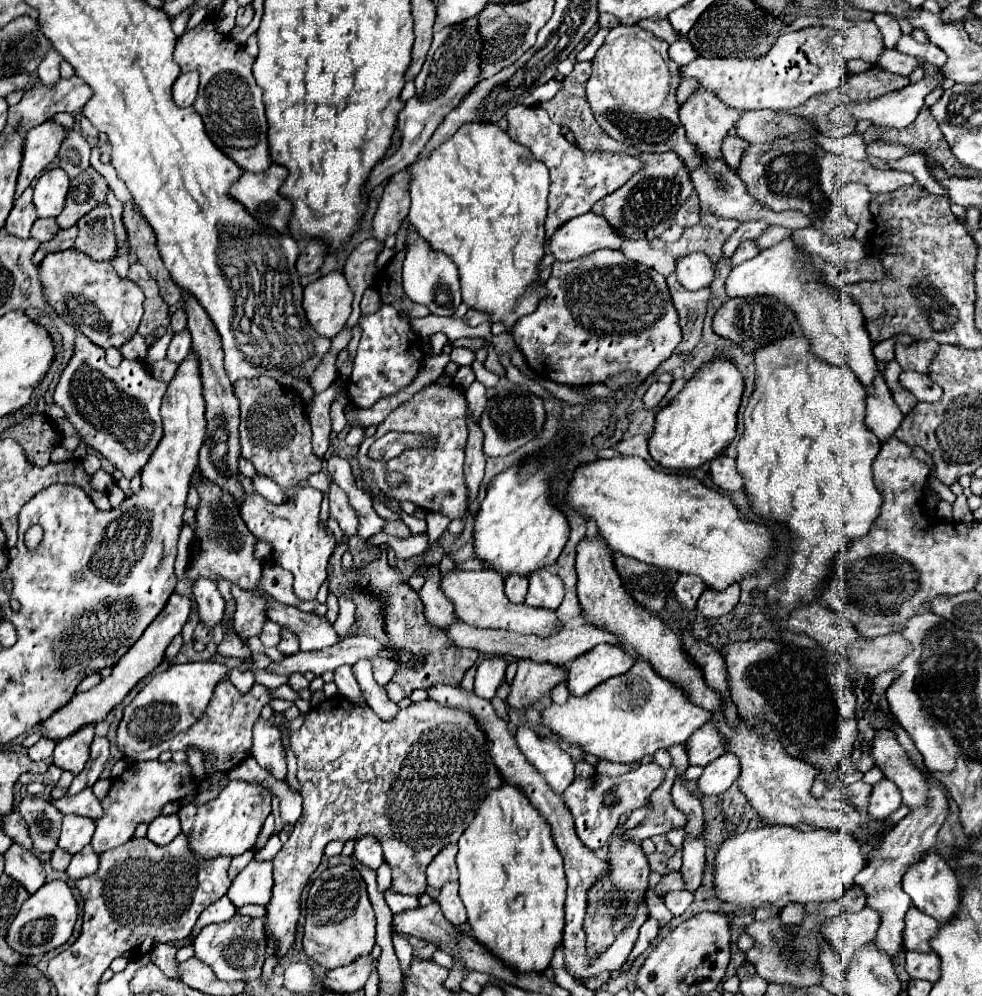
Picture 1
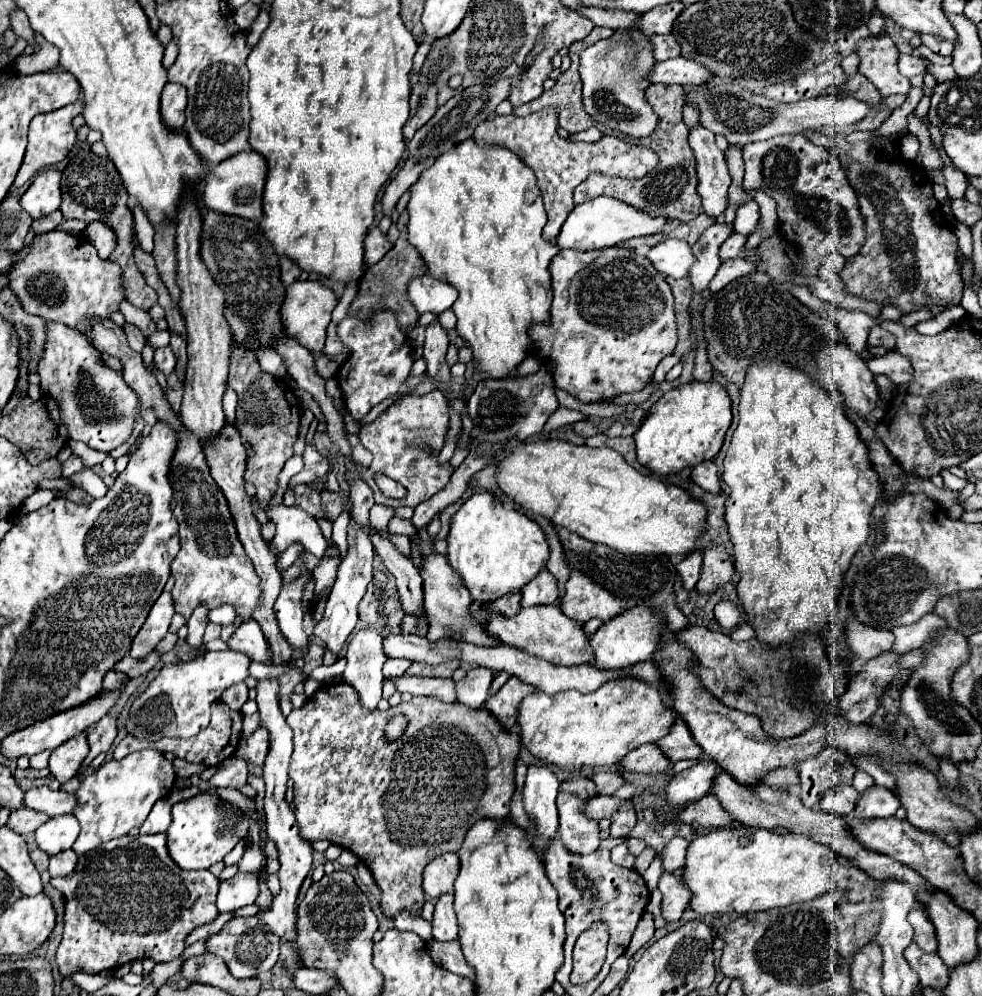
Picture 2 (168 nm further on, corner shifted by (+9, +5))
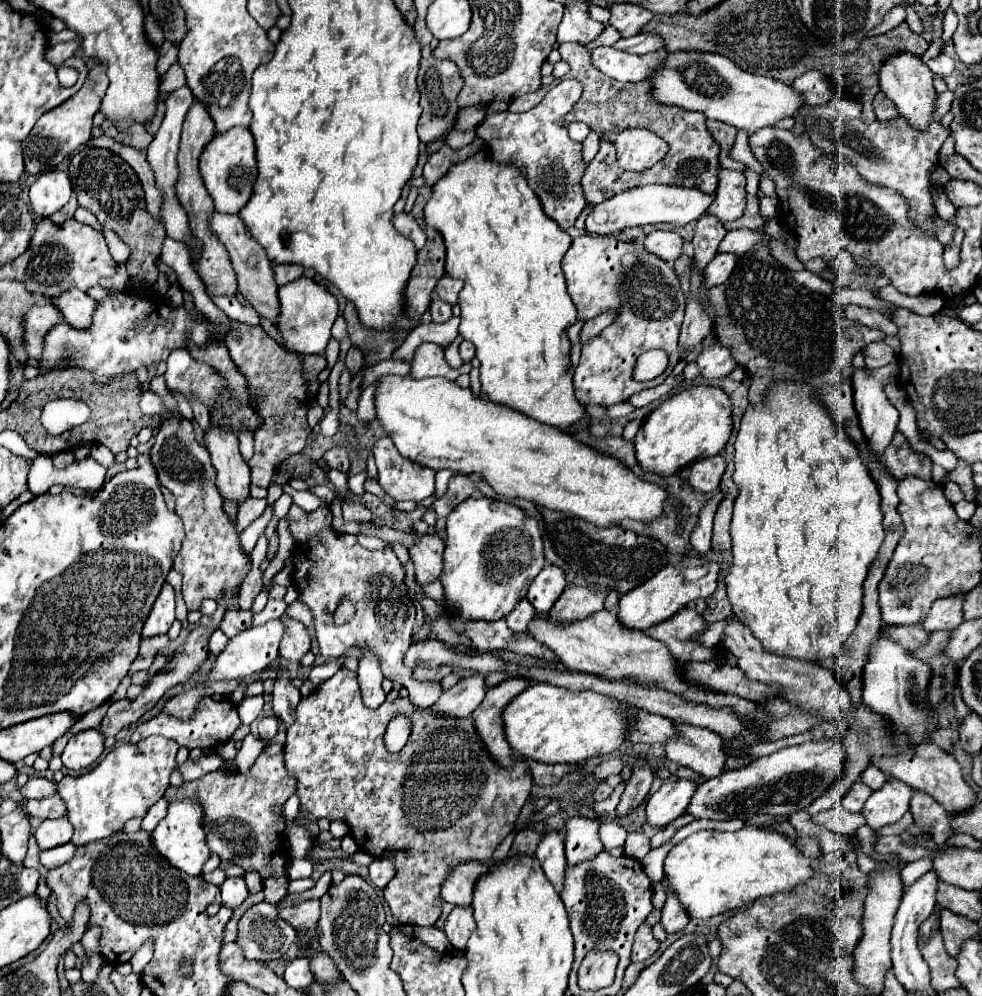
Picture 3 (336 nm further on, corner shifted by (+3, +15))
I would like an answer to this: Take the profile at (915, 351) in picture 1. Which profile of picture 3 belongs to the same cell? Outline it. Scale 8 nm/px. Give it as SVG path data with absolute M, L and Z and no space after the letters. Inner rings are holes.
M846 305L846 311L844 313L846 313L848 319L858 321L860 325L878 329L878 331L882 331L886 335L896 335L896 331L898 331L898 327L886 315L882 315L880 311L866 309L866 307L858 307L858 305Z

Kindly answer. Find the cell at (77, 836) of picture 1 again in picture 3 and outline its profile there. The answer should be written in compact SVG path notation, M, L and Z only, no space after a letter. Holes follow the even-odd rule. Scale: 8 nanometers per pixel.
M60 817L60 819L42 821L36 827L34 837L38 841L38 847L44 851L44 849L52 849L52 847L68 843L72 839L72 833L74 833L74 829L72 829L68 817Z

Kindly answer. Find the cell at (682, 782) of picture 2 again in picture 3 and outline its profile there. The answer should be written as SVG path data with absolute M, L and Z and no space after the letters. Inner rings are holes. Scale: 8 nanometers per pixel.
M670 779L670 781L666 781L648 799L648 805L646 805L648 823L656 825L656 827L664 827L670 821L678 819L686 811L696 789L698 789L698 785L694 779L676 779L676 781Z

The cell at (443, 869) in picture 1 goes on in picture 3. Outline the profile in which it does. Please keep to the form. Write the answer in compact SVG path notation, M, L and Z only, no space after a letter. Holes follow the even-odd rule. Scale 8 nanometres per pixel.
M478 861L456 865L454 869L450 869L450 877L446 877L446 881L442 883L442 899L452 905L470 905L474 881L484 871L486 865Z

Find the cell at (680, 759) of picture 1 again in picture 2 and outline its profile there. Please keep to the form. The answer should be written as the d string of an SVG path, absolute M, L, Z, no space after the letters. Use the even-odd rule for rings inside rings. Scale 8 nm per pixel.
M652 743L642 745L628 755L622 757L620 767L630 773L644 773L644 775L656 775L662 773L669 765L670 760Z

